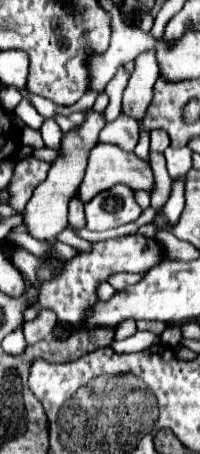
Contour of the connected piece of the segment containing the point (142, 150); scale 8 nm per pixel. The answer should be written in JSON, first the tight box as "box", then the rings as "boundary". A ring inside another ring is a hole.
{"box":[136,124,150,160],"boundary":[[[140,124],[140,142],[136,146],[136,154],[142,158],[142,160],[148,160],[148,150],[150,150],[150,132],[144,132],[144,126]]]}

